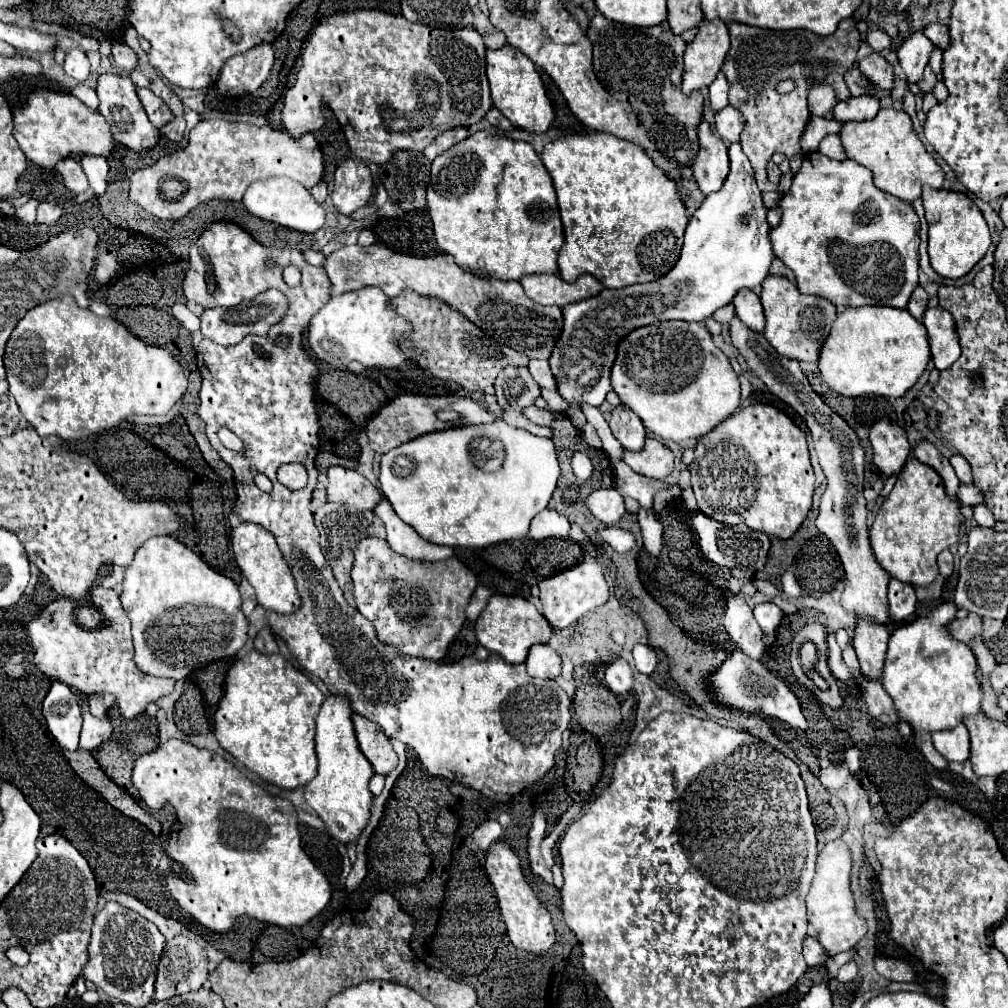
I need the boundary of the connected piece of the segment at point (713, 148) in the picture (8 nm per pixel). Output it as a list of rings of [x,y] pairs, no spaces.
[[[702,120],[702,124],[700,124],[698,138],[700,138],[700,154],[698,154],[698,160],[694,162],[692,170],[694,170],[700,190],[704,194],[712,194],[722,188],[722,184],[728,176],[728,147],[710,130],[706,120]]]

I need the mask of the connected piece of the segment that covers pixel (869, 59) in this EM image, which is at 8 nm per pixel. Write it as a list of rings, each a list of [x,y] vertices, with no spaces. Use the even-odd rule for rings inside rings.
[[[870,54],[864,60],[860,60],[858,64],[860,72],[870,80],[870,84],[882,88],[882,90],[890,90],[892,88],[892,80],[894,80],[894,70],[892,66],[886,62],[884,56],[880,54]]]

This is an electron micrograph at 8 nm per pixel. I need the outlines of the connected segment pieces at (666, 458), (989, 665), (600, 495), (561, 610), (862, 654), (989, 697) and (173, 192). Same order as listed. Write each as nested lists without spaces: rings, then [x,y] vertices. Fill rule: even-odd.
[[[648,438],[644,450],[640,452],[624,452],[624,462],[638,474],[648,478],[666,478],[674,468],[672,450],[656,438]]]
[[[974,638],[974,640],[970,642],[970,648],[974,650],[974,654],[976,654],[976,658],[978,658],[978,666],[980,666],[982,674],[984,674],[986,678],[990,678],[992,670],[996,668],[996,660],[994,660],[994,656],[990,654],[990,650],[984,646],[982,638]]]
[[[600,488],[594,490],[586,498],[588,510],[604,524],[604,526],[614,526],[618,520],[626,514],[624,510],[624,498],[614,490],[614,488]]]
[[[586,556],[582,564],[560,572],[552,578],[546,578],[542,582],[538,582],[540,588],[540,602],[542,602],[542,614],[544,618],[550,622],[550,626],[554,630],[564,630],[570,624],[574,624],[578,618],[582,618],[584,614],[588,614],[590,610],[602,606],[608,600],[608,584],[604,580],[602,568],[600,564]]]
[[[856,622],[854,650],[860,660],[860,670],[868,680],[880,680],[886,648],[888,648],[886,626],[872,626],[872,622]]]
[[[978,670],[978,678],[980,678],[980,684],[982,684],[982,690],[984,690],[984,700],[982,700],[982,710],[988,714],[988,716],[992,716],[992,718],[996,718],[996,720],[1002,720],[1004,718],[1004,714],[1000,712],[1000,708],[998,708],[998,696],[994,694],[994,690],[992,690],[992,686],[990,686],[990,680],[986,680],[982,674],[980,674],[980,670]]]
[[[166,178],[166,180],[162,180],[160,190],[162,190],[164,200],[174,200],[180,198],[180,195],[182,196],[185,184],[176,178]]]

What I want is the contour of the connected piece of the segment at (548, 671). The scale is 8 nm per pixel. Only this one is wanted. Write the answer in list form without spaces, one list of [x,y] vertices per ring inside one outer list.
[[[536,644],[526,658],[526,668],[530,676],[554,680],[560,676],[560,656],[548,644]]]

